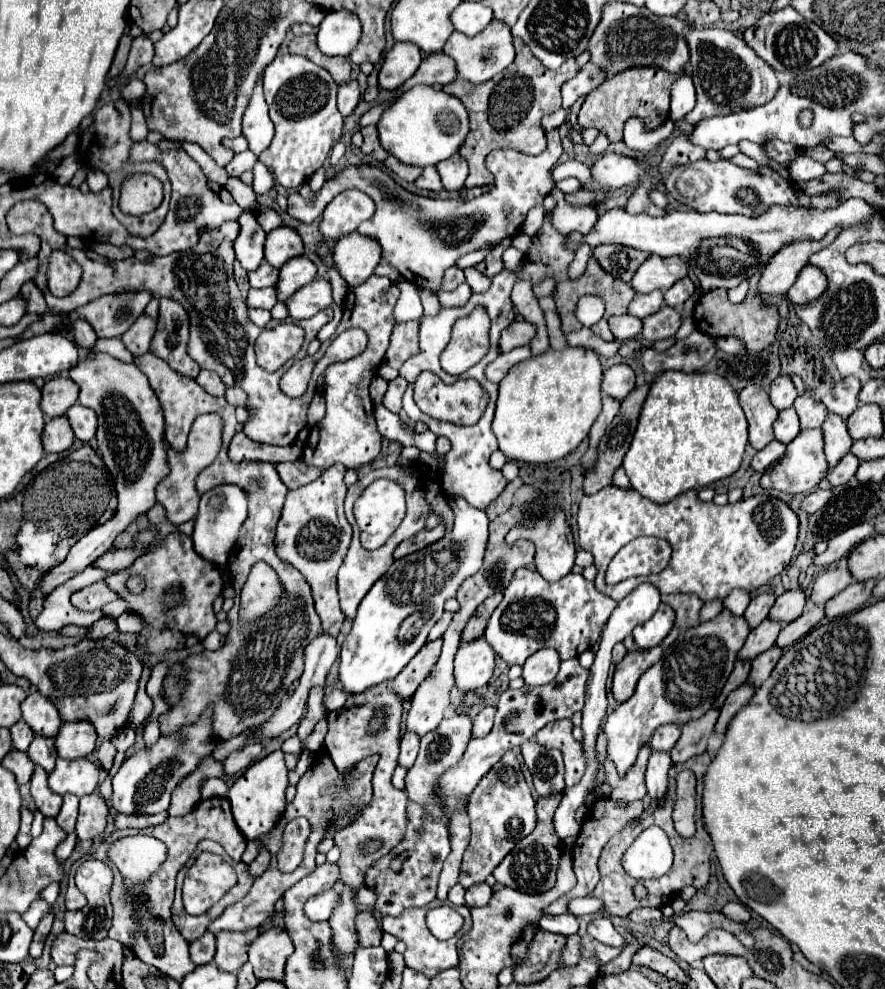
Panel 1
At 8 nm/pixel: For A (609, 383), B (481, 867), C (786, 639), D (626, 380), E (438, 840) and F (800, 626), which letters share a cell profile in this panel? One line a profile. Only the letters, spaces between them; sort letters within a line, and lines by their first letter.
A D
B
C F
E

